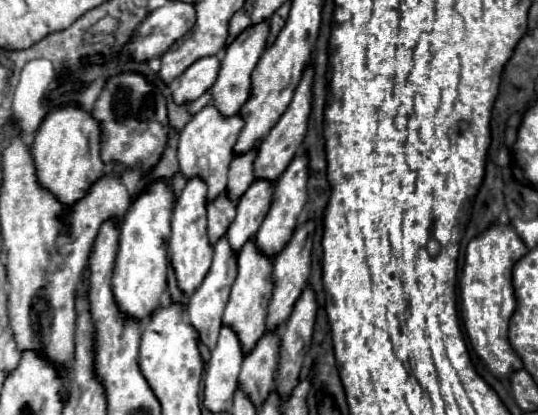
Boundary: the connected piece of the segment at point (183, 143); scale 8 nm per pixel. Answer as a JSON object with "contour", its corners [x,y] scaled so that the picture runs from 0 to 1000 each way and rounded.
{"contour":[[[385,253],[355,282],[355,292],[340,306],[340,316],[333,325],[329,369],[333,369],[336,412],[340,412],[344,431],[355,431],[366,422],[385,441],[385,451],[388,451],[385,484],[403,475],[403,465],[411,465],[411,455],[422,455],[422,417],[426,417],[426,393],[433,383],[433,354],[437,354],[441,330],[452,316],[452,306],[455,306],[455,292],[452,292],[448,272],[414,282],[400,253]]]}

